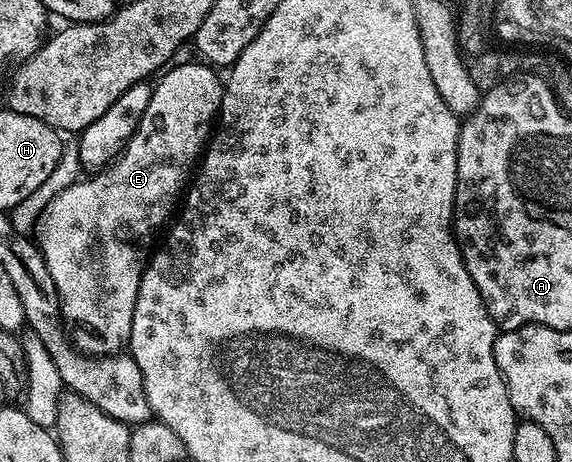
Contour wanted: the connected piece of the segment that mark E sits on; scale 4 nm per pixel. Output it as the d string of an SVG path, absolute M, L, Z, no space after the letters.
M204 62L196 63L197 64L174 63L172 67L160 77L162 80L159 82L156 81L156 83L153 84L151 102L147 105L147 110L143 110L143 118L139 122L139 126L135 130L133 137L125 144L125 148L122 150L120 156L118 156L112 164L107 164L104 168L94 171L92 175L90 175L93 176L90 180L81 180L78 184L67 185L58 196L53 196L46 202L45 209L37 216L37 236L35 235L35 243L37 247L40 248L43 258L47 262L47 271L51 274L51 282L55 282L61 319L70 329L72 329L71 327L77 328L78 341L76 340L75 347L78 352L84 354L86 357L100 358L103 356L116 356L128 345L129 335L131 334L131 322L133 321L133 311L135 310L135 302L137 301L139 286L141 285L141 275L145 273L145 266L151 259L151 249L154 247L153 235L155 235L161 227L164 229L166 225L170 223L171 217L174 215L175 209L178 207L187 185L190 183L191 173L198 167L199 161L202 159L203 153L211 139L211 133L214 131L215 121L218 119L221 111L223 80L222 77L217 77L220 75L218 75L210 65Z

